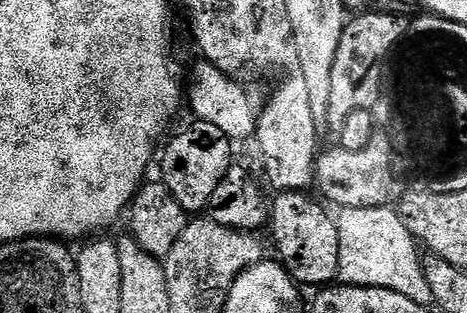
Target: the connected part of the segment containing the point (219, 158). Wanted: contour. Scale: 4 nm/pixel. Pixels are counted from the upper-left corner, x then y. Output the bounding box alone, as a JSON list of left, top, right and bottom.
[160,120,235,212]

